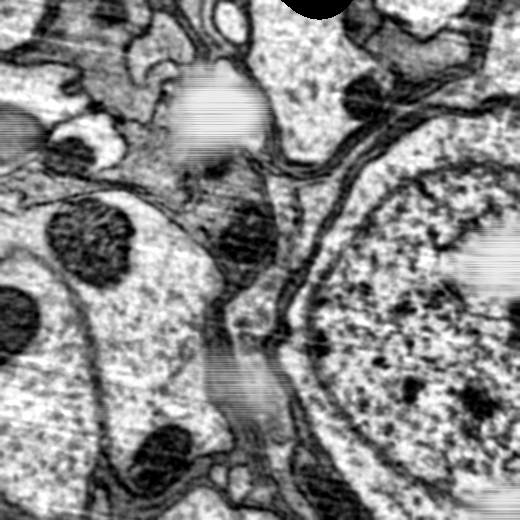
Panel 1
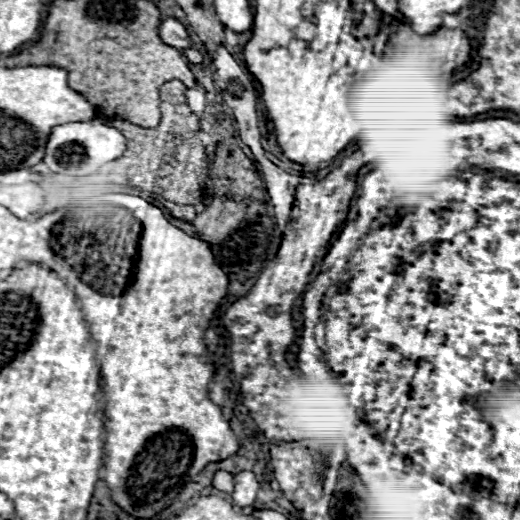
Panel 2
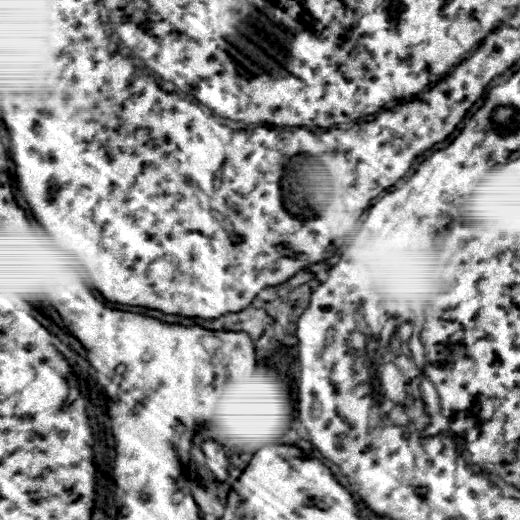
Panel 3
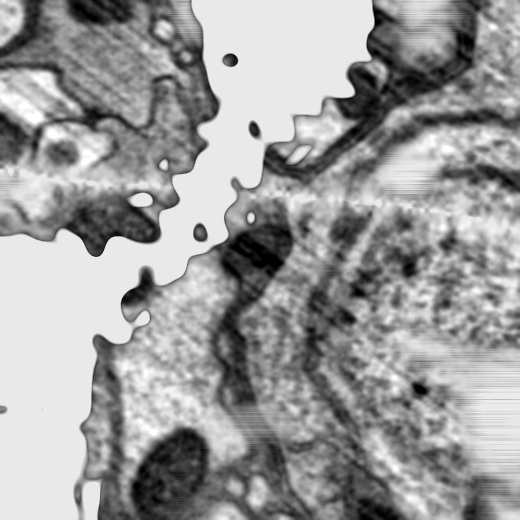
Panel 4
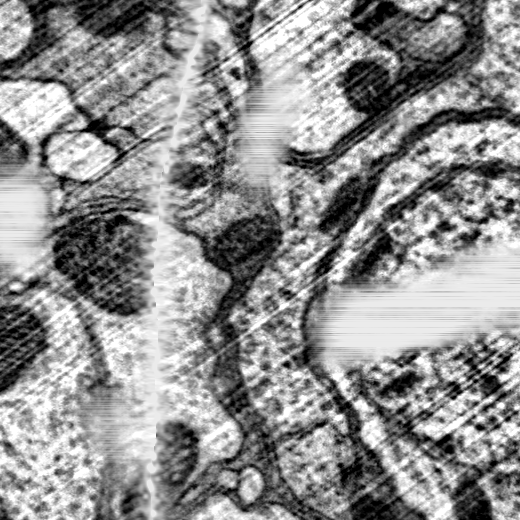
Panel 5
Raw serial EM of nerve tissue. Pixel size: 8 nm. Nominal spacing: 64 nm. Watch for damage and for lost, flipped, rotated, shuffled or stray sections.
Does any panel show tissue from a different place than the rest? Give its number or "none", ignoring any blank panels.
3

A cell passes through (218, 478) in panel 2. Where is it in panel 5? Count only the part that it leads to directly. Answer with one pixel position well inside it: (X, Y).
(229, 480)

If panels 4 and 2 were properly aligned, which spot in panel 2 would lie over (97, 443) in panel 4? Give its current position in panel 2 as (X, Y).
(87, 441)

